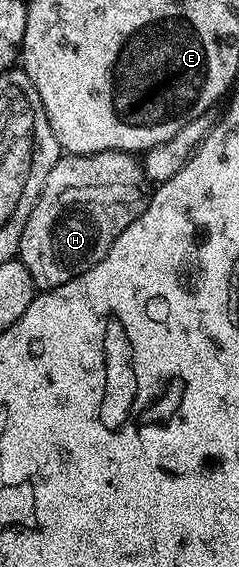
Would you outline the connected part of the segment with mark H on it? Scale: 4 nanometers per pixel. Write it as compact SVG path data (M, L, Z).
M102 151L96 155L64 154L53 165L53 169L49 173L49 177L45 181L45 185L29 213L29 221L25 221L25 229L21 233L17 258L25 265L25 269L29 269L36 288L50 289L57 285L65 285L65 281L73 281L73 277L85 273L85 269L93 269L93 265L97 265L97 261L101 261L105 257L105 253L109 253L113 241L117 241L117 237L121 237L121 233L125 229L129 229L129 225L133 225L133 221L137 221L141 217L141 213L147 210L147 201L152 194L153 191L149 186L149 178L144 170L144 164L134 154L126 151Z

